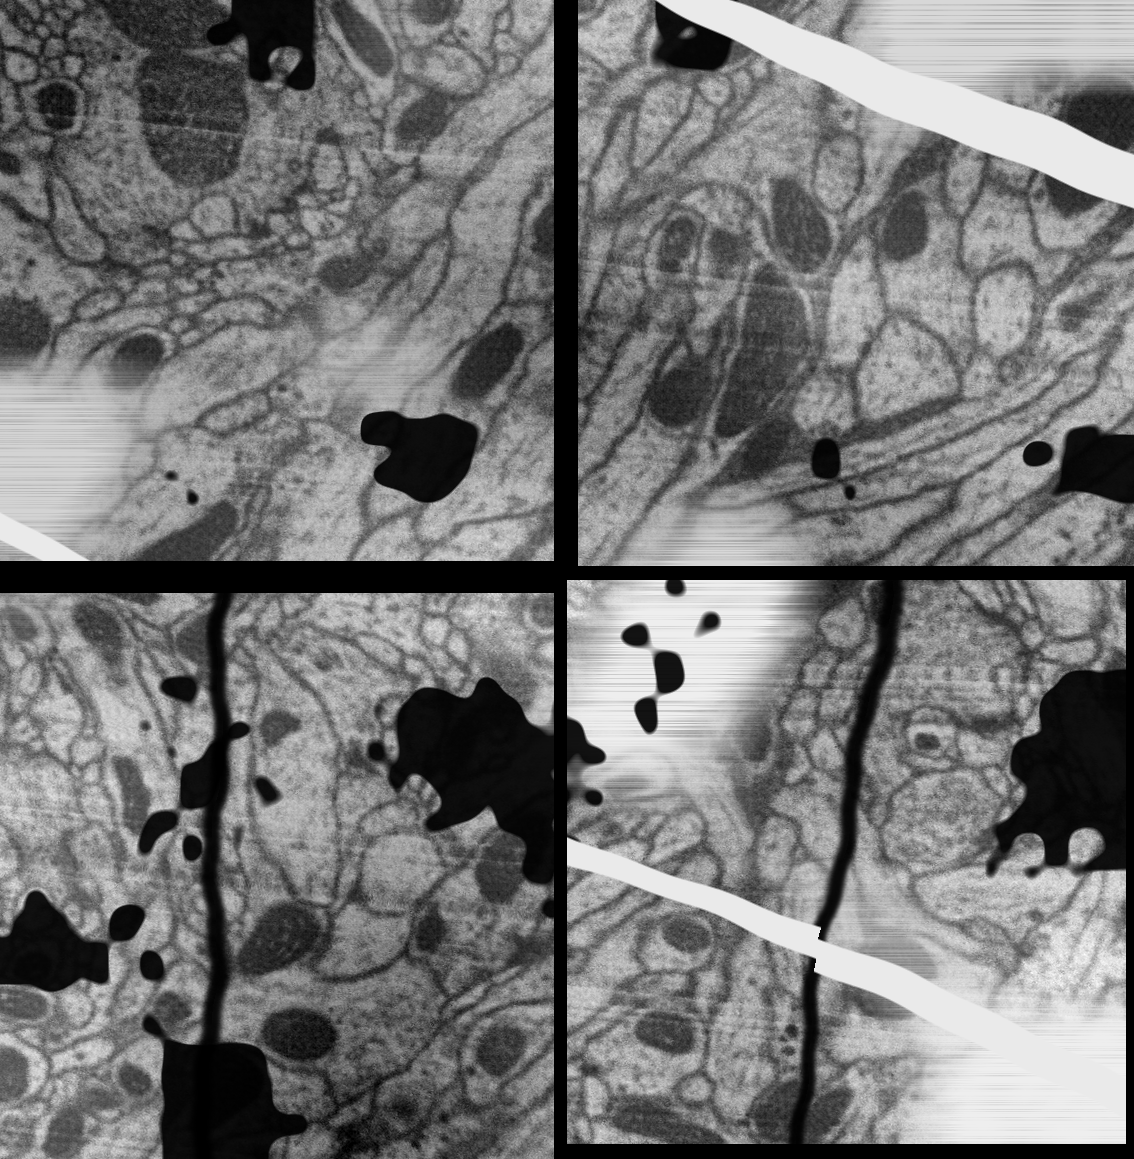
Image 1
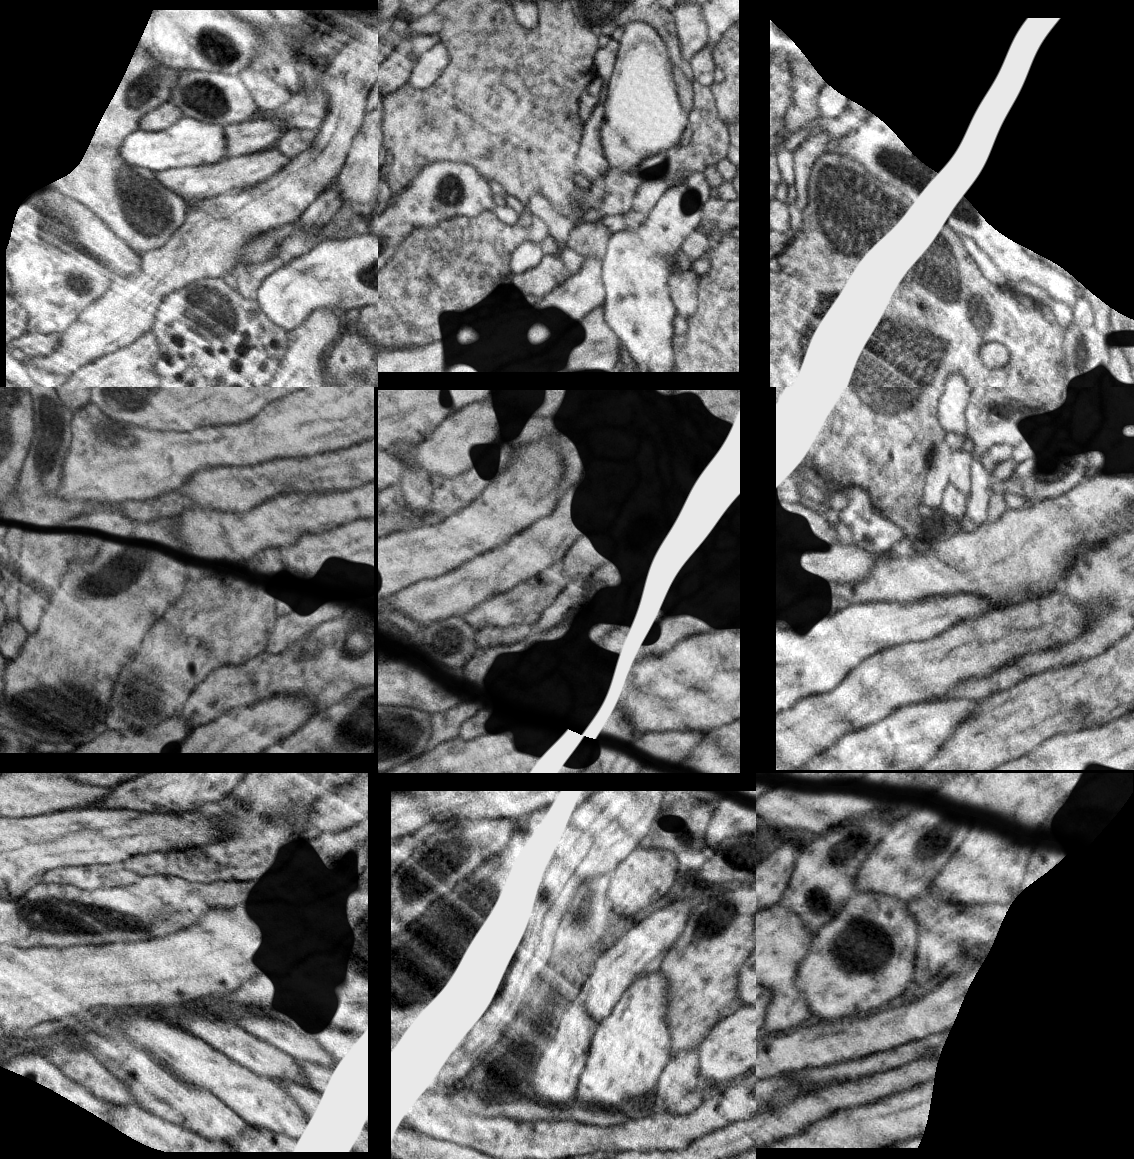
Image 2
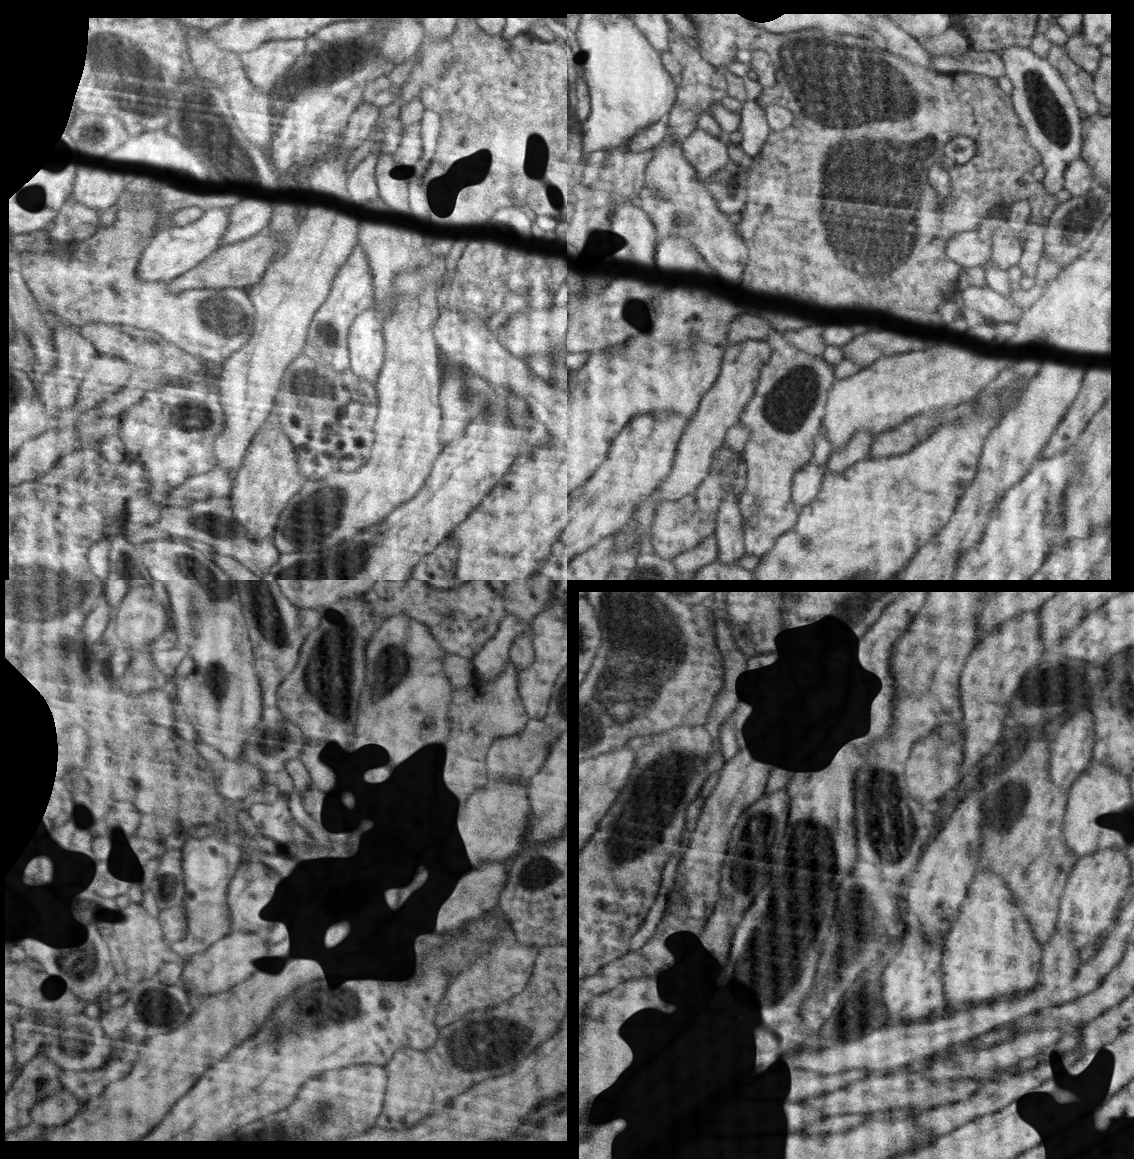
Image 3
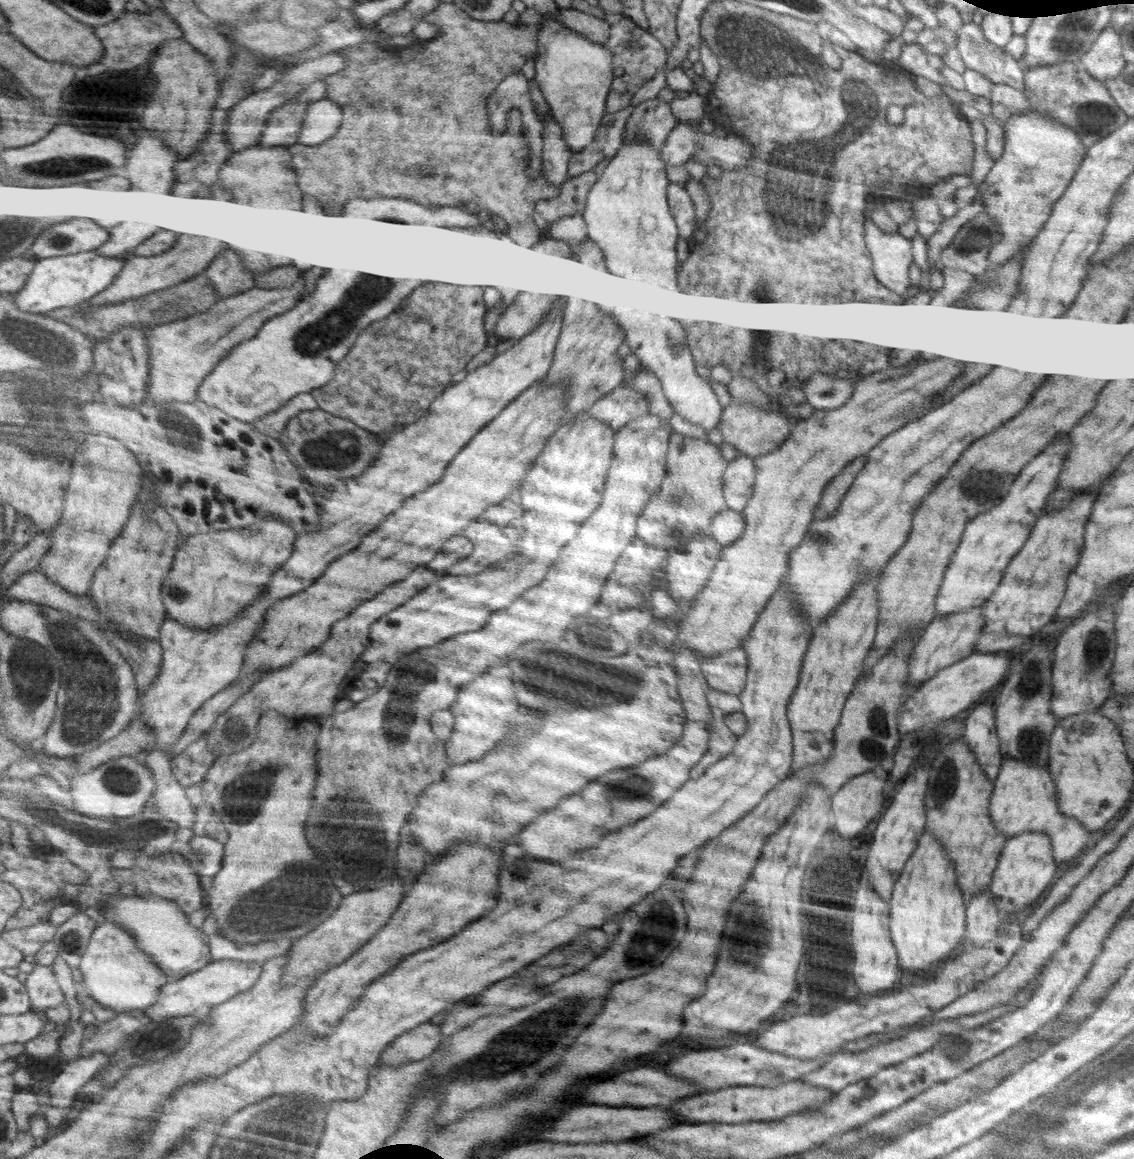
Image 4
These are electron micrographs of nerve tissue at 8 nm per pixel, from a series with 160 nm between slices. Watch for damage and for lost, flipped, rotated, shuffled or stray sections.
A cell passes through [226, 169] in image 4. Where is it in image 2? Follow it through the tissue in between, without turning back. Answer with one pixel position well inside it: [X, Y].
[376, 162]

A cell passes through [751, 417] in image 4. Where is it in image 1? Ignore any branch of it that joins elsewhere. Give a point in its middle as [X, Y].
[242, 310]

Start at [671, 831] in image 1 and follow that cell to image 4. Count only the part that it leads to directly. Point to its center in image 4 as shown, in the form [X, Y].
[149, 168]

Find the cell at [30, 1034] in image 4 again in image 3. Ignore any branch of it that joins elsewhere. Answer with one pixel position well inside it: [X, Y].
[16, 983]

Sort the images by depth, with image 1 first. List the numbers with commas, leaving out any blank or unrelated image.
1, 3, 2, 4

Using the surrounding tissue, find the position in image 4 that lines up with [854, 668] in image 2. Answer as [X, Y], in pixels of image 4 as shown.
[907, 512]

